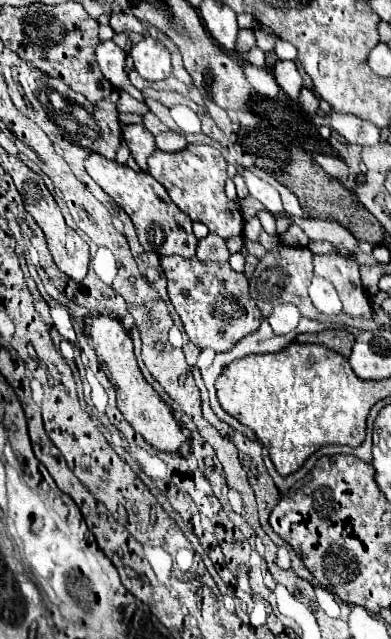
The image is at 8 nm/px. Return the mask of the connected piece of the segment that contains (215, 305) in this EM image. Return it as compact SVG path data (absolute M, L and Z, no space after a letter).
M162 256L162 270L168 278L168 294L182 318L184 330L192 344L198 348L212 348L216 352L228 352L240 338L254 332L260 326L260 310L248 296L248 280L244 274L234 272L228 262L224 264L200 264L194 258Z

